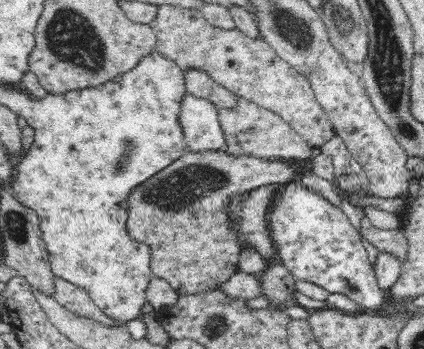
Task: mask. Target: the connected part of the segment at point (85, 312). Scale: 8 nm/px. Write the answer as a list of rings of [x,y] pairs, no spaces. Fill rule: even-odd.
[[[54,276],[53,298],[79,317],[90,317],[104,326],[126,326],[126,323],[116,322],[116,320],[105,315],[92,301],[86,290],[56,276]]]

